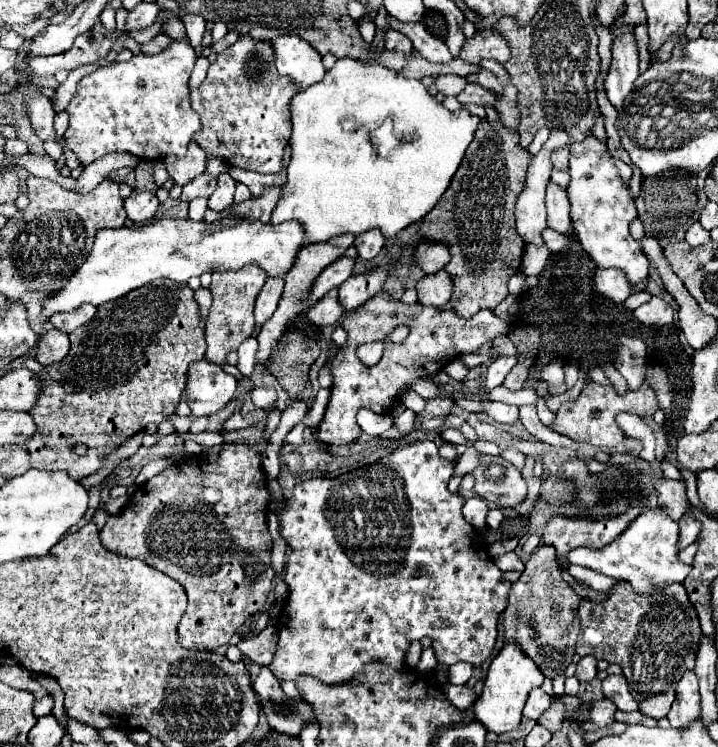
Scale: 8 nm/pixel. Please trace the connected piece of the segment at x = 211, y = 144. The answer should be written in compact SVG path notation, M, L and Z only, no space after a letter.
M239 39L227 51L219 53L201 87L191 93L191 107L201 117L201 129L193 139L207 155L229 161L227 165L231 167L279 173L283 169L283 149L291 133L287 105L297 93L297 85L275 69L267 41Z

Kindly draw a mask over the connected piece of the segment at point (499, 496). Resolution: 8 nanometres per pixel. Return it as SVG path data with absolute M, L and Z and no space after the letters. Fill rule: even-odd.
M481 455L481 463L473 475L479 497L489 503L495 503L499 507L515 507L527 497L525 479L503 457Z

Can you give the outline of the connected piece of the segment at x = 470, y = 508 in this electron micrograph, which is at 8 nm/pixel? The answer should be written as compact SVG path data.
M471 497L467 499L465 507L463 507L463 515L465 515L465 521L469 525L473 525L475 529L481 529L485 525L485 517L487 517L487 511L489 511L489 505L479 499L479 497Z

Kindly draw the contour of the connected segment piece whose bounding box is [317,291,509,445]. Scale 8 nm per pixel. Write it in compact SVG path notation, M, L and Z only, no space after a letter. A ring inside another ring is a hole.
M383 291L371 297L367 303L363 303L357 311L347 313L341 325L349 333L349 337L347 343L339 349L339 353L331 361L331 373L333 373L331 399L317 431L319 439L327 445L349 445L361 439L363 431L355 421L359 409L367 407L381 415L389 413L391 407L399 401L395 397L403 395L413 381L427 379L439 373L459 355L475 353L479 347L493 343L493 339L509 333L509 323L495 317L491 309L483 309L471 319L463 319L453 309L437 309L421 303L405 305L401 301L393 301ZM399 325L409 327L407 339L403 343L389 343L387 335ZM369 341L385 343L383 359L379 359L379 363L373 367L361 363L359 357L355 355L357 347Z

